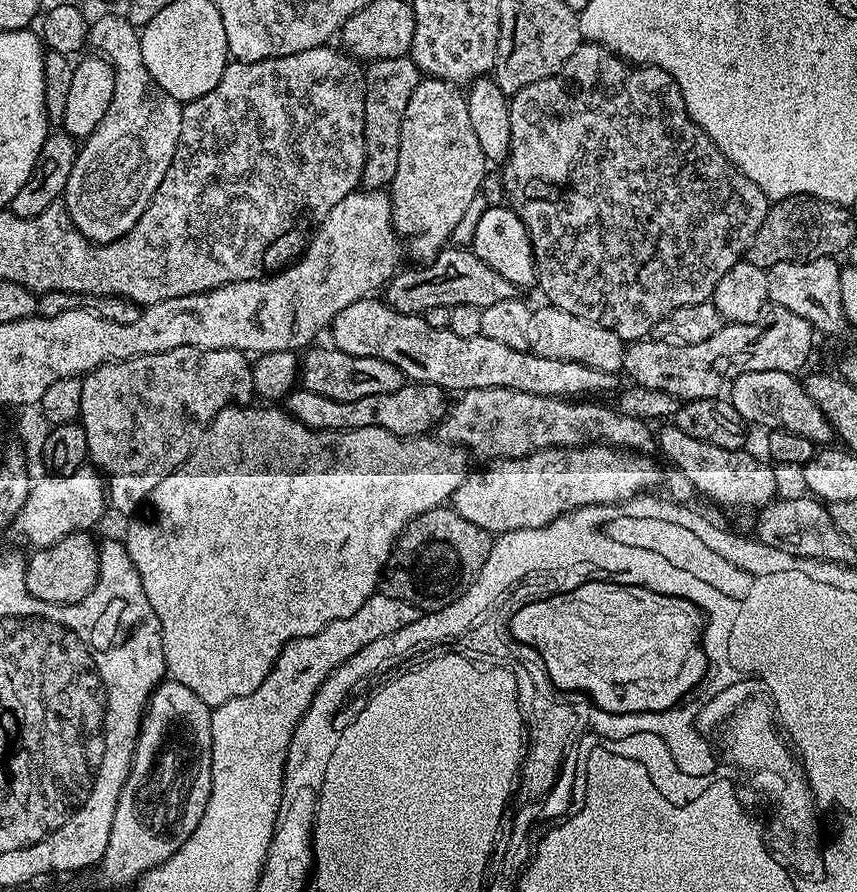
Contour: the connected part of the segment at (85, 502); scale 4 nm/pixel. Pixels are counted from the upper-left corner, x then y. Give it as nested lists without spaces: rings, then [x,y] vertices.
[[[85,466],[74,474],[54,476],[44,474],[40,481],[28,489],[28,497],[17,514],[14,528],[24,540],[32,543],[33,549],[49,548],[54,542],[75,532],[88,532],[104,516],[109,507],[106,480],[95,467]]]

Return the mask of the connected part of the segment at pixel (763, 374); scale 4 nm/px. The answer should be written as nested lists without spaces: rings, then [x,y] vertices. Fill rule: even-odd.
[[[754,370],[731,381],[730,399],[734,410],[742,414],[746,422],[761,424],[764,430],[784,429],[812,440],[816,446],[824,446],[833,439],[832,423],[818,410],[814,398],[806,394],[803,383],[791,372],[782,370]]]

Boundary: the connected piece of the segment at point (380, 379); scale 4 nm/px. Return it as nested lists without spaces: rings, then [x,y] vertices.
[[[331,346],[316,347],[309,347],[303,353],[298,377],[299,383],[306,390],[314,390],[314,394],[322,394],[331,400],[354,402],[358,398],[370,398],[370,394],[394,394],[394,390],[406,383],[402,370],[390,362],[382,362],[382,358],[358,358]]]

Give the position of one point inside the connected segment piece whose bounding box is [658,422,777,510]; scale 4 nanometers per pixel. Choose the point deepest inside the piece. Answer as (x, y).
(733, 477)

